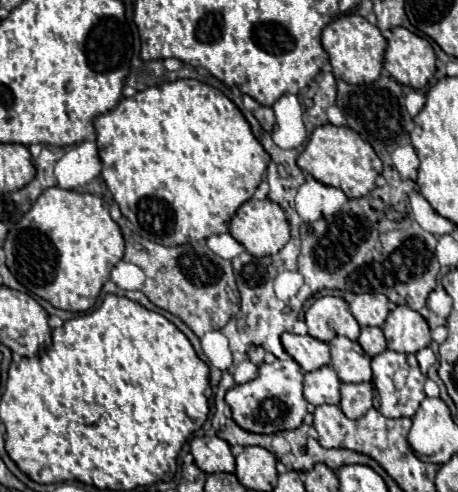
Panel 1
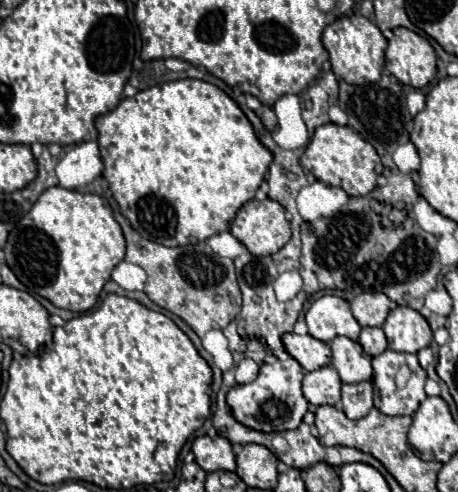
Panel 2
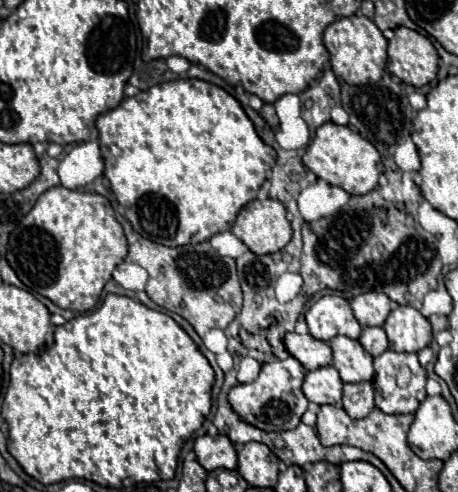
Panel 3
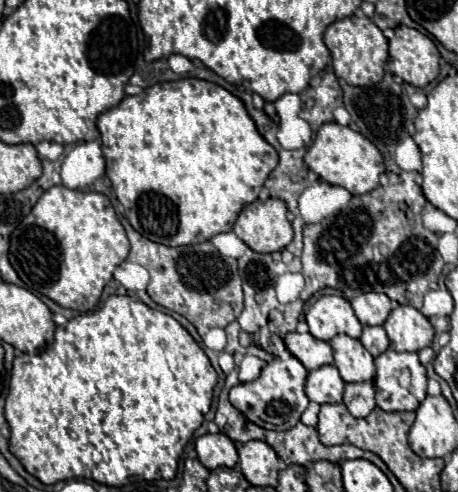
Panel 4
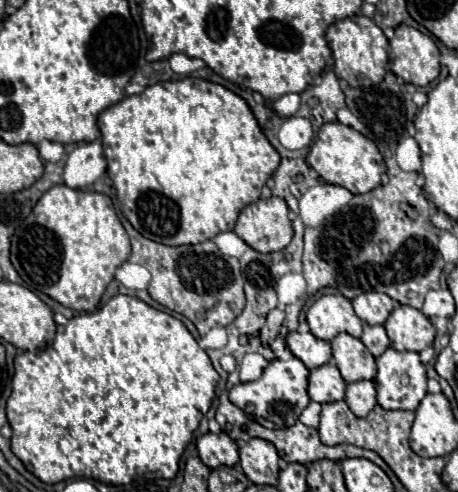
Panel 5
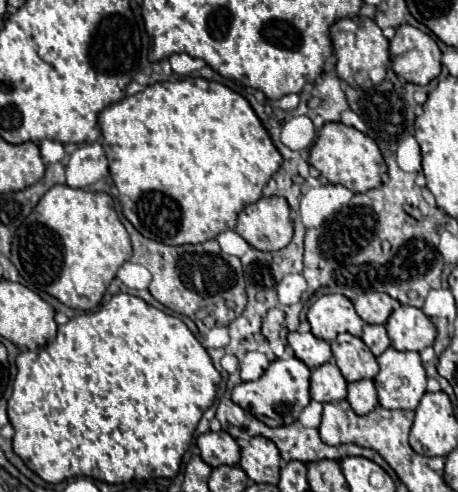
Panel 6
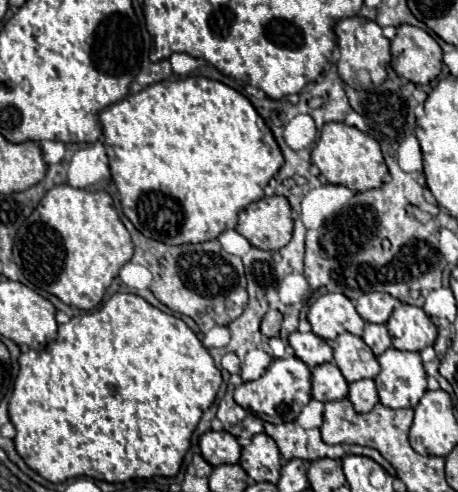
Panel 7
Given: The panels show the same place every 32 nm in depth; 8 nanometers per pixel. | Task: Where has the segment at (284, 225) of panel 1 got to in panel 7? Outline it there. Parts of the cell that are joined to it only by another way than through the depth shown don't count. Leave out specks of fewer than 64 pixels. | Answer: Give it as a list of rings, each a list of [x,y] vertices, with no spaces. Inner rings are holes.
[[[284,196],[262,198],[240,212],[236,230],[260,250],[280,250],[292,238],[292,208]]]

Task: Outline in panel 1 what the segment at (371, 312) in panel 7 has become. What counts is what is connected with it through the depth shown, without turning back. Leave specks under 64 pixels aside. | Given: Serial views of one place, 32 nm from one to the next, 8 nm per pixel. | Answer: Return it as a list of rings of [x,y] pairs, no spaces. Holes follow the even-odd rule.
[[[358,294],[352,300],[350,310],[362,328],[382,326],[390,312],[390,300],[384,294]]]

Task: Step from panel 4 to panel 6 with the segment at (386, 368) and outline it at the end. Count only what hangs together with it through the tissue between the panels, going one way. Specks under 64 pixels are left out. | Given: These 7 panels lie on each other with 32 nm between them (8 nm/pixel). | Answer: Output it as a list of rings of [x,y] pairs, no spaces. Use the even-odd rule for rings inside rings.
[[[388,348],[378,358],[378,364],[380,364],[380,372],[374,378],[374,384],[378,390],[378,402],[390,410],[414,410],[426,392],[426,372],[424,372],[420,354]]]

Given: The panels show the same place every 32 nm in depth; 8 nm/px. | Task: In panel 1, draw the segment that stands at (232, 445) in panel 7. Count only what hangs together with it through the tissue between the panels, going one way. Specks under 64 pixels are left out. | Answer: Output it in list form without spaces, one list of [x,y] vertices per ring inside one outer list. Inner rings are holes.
[[[202,436],[190,442],[190,452],[200,470],[212,472],[234,472],[234,456],[230,444],[218,436]]]

